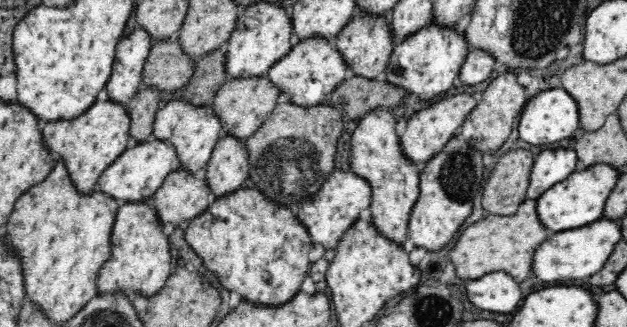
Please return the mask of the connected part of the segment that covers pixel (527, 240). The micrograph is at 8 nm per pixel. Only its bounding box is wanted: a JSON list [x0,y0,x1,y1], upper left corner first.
[449,199,548,283]

